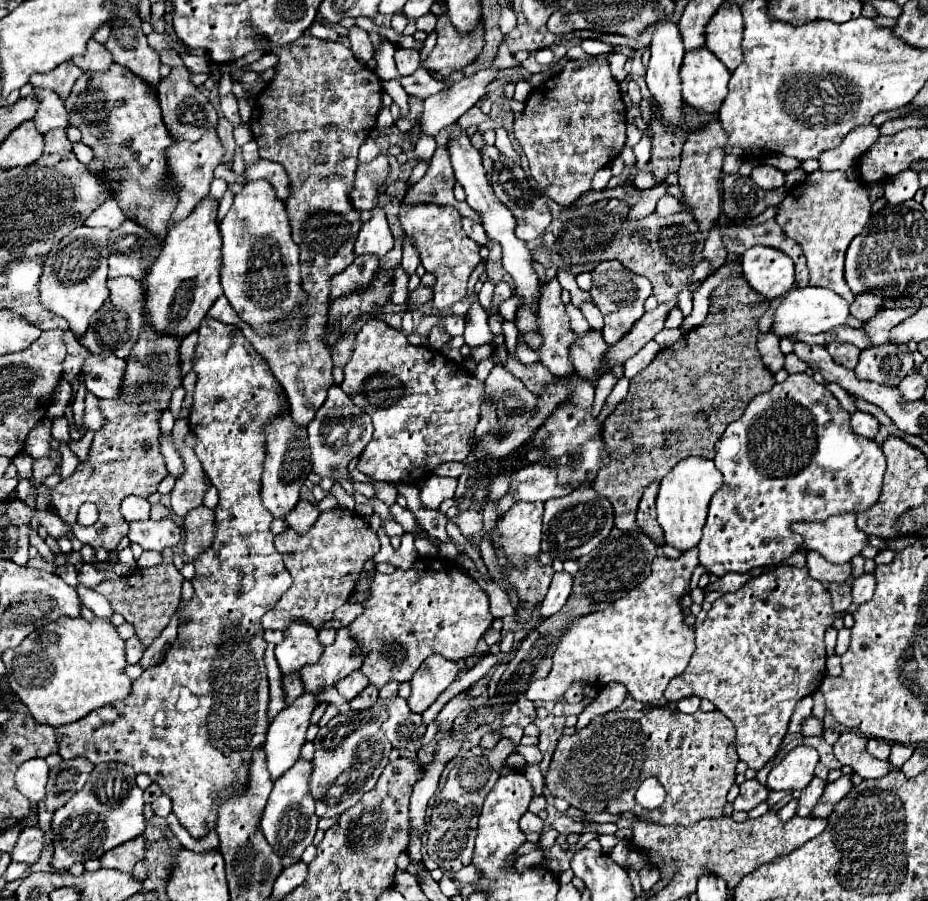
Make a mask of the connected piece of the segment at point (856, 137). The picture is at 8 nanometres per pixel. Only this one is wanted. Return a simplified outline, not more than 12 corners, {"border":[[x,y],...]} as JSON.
{"border":[[872,124],[854,128],[818,158],[822,170],[854,168],[878,140]]}

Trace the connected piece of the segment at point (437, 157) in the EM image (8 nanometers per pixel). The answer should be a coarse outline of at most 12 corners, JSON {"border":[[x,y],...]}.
{"border":[[446,146],[436,148],[428,172],[406,200],[446,204],[460,216],[481,216],[452,194],[454,174]]}

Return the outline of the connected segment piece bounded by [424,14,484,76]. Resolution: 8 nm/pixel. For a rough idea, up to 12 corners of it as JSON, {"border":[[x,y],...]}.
{"border":[[448,14],[424,68],[448,76],[474,62],[484,46],[482,20],[460,34]]}

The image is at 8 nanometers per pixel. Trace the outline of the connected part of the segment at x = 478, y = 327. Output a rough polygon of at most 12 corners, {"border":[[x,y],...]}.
{"border":[[477,301],[466,314],[464,340],[470,348],[502,344],[488,328],[486,311]]}

